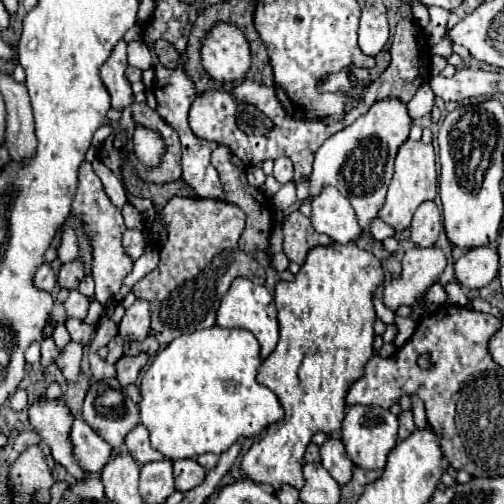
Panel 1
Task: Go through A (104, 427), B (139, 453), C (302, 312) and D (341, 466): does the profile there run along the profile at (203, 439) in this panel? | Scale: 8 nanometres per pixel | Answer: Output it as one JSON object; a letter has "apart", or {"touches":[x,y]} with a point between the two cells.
{"A":{"touches":[139,413]},"B":{"touches":[150,441]},"C":{"touches":[274,394]},"D":"apart"}

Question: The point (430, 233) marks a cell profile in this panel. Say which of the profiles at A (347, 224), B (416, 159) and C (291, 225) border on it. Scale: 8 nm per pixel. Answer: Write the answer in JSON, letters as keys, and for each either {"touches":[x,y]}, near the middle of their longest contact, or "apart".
{"A":"apart","B":{"touches":[416,209]},"C":"apart"}

